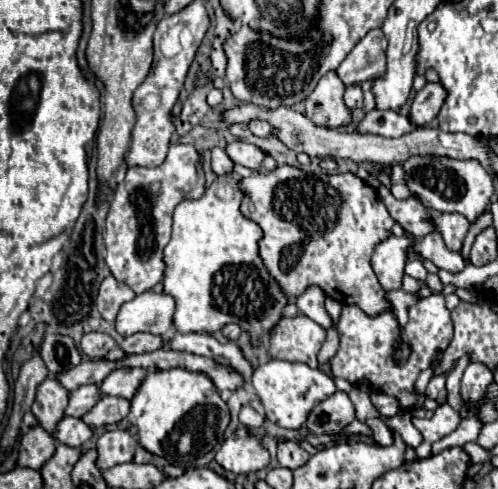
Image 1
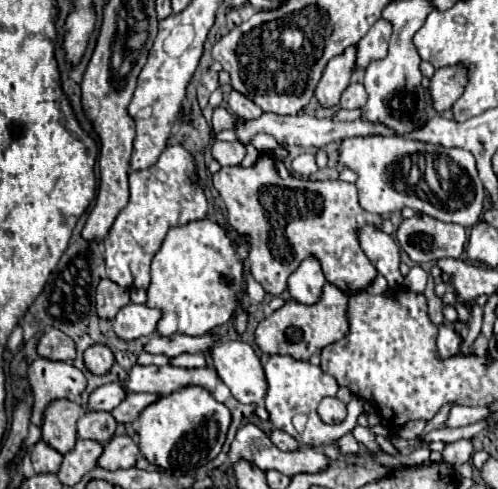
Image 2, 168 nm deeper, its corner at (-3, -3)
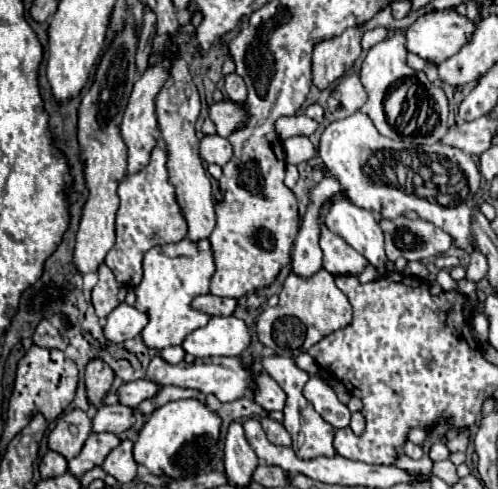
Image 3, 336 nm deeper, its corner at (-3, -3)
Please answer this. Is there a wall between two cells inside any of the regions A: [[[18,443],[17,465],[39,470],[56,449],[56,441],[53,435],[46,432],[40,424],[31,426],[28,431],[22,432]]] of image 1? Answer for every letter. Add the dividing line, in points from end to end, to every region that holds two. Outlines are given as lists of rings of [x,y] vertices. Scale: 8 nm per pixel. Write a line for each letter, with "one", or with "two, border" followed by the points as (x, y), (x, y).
A: one

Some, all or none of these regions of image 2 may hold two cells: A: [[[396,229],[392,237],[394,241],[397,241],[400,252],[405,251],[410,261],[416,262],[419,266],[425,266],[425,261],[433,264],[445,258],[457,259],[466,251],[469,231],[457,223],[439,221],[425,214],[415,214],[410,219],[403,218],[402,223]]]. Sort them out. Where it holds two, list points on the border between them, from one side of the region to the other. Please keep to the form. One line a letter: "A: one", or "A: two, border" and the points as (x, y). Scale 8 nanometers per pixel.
A: one

